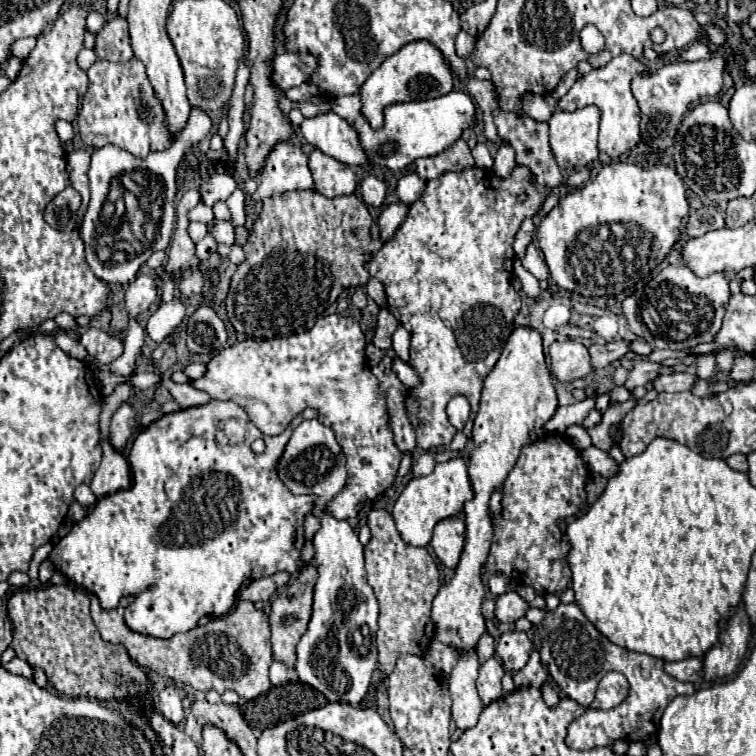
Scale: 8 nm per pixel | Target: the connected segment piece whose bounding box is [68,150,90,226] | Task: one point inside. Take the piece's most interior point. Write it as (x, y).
(77, 161)

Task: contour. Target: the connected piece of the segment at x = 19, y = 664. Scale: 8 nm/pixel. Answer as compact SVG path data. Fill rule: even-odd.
M14 658L14 660L10 660L8 664L4 664L4 668L8 670L8 672L12 672L12 674L18 674L18 676L24 676L24 678L32 678L32 668L30 668L30 664L28 662L24 662L24 660L20 660L20 658Z

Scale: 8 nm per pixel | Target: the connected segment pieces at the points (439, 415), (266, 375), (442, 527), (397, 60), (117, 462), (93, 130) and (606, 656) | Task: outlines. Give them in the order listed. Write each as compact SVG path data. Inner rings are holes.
M516 166L504 180L486 168L468 168L462 172L448 172L436 180L428 180L422 196L410 206L406 220L396 234L384 242L384 246L368 260L370 276L384 284L388 312L410 332L412 354L410 364L420 374L420 386L410 390L406 398L406 410L416 430L418 448L430 450L448 446L456 434L456 428L448 422L446 404L454 396L466 396L472 406L464 434L472 436L472 420L478 412L480 392L484 378L490 374L500 358L500 352L512 334L516 312L522 306L518 292L512 288L512 264L514 236L524 218L534 216L540 210L542 198L532 184L532 174L526 166ZM526 192L526 200L518 202L518 196Z
M330 314L318 318L316 324L302 332L284 338L272 340L244 340L230 348L218 352L210 362L208 370L200 380L194 380L194 388L206 390L214 400L232 400L244 408L248 418L256 424L262 434L276 436L286 430L292 422L294 414L300 414L304 408L316 408L318 420L324 426L330 426L346 454L348 480L346 486L328 502L328 512L338 520L354 518L360 508L380 496L396 478L398 464L402 460L402 452L394 444L394 434L390 428L390 416L386 408L386 398L380 392L378 378L372 374L370 364L366 360L366 336L360 324L352 316Z
M464 516L444 518L434 526L434 534L430 540L432 550L440 558L440 562L448 568L456 568L462 548L464 548Z
M426 40L410 42L404 48L400 48L396 54L386 58L382 66L376 68L362 84L360 88L362 112L368 124L372 124L372 128L380 128L380 124L384 124L384 108L388 104L438 98L442 94L452 92L452 88L454 88L454 76L440 50Z
M108 438L104 440L102 450L104 450L104 454L102 454L100 468L96 470L96 474L90 482L90 490L94 492L96 498L108 496L112 492L118 492L118 490L124 490L130 486L130 470L128 470L126 458L110 446Z
M132 58L128 62L106 62L96 60L88 70L88 90L82 96L82 106L78 112L78 128L86 146L102 148L114 144L134 156L148 156L156 150L166 150L172 146L172 136L164 128L164 108L148 84L146 68L142 60Z
M560 604L556 610L548 612L546 618L534 628L532 644L538 646L542 654L542 664L554 678L564 696L570 696L578 704L590 704L594 700L600 678L608 670L622 670L630 682L630 694L620 708L612 710L592 710L588 708L580 718L568 726L566 744L572 750L590 750L596 746L610 746L616 740L648 740L658 732L660 716L674 696L690 696L694 686L690 682L678 682L664 672L664 662L660 658L630 652L612 644L604 638L592 622L582 614L576 604Z

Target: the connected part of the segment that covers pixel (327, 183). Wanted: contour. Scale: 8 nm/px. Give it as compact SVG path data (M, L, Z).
M318 148L308 154L308 168L314 178L314 188L326 198L346 196L356 190L356 174L350 166L326 156Z

